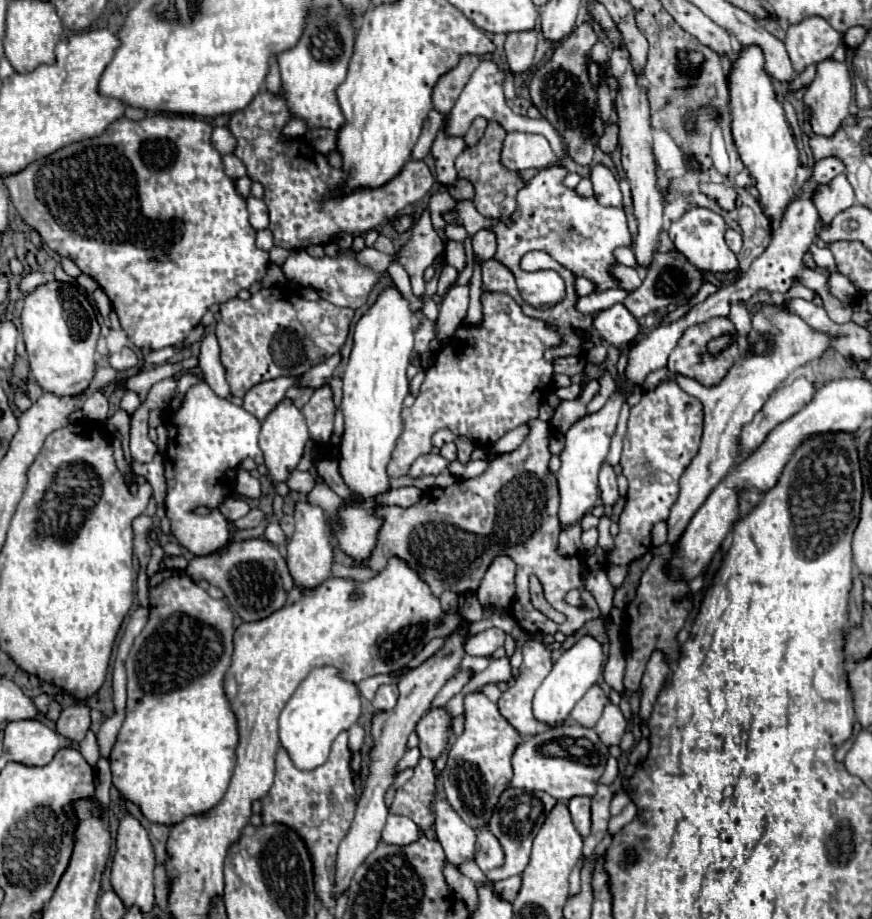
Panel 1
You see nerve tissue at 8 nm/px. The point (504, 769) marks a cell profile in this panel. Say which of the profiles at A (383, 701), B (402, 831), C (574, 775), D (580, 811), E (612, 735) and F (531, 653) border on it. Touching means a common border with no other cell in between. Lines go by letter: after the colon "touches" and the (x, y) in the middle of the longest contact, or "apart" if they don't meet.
A: apart
B: apart
C: touches (511, 762)
D: apart
E: apart
F: touches (509, 721)

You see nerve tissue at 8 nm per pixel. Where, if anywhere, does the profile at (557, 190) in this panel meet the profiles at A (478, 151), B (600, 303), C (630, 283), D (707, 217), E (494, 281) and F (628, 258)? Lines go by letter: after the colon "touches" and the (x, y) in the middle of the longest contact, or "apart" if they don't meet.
A: touches (516, 203)
B: touches (606, 289)
C: touches (614, 275)
D: apart
E: touches (505, 267)
F: touches (619, 248)

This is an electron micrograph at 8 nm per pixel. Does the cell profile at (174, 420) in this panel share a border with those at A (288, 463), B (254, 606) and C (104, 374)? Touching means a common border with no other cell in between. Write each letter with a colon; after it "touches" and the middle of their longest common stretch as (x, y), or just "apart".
A: touches (259, 444)
B: touches (210, 553)
C: apart

